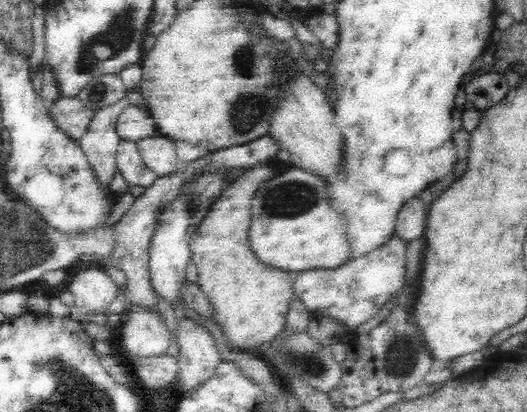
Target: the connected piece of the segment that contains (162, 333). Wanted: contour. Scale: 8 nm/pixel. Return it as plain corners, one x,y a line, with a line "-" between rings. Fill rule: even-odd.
131,304
120,323
122,347
128,358
166,354
171,335
166,320
155,309

